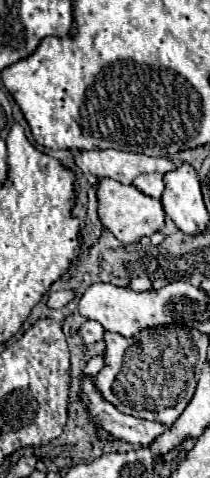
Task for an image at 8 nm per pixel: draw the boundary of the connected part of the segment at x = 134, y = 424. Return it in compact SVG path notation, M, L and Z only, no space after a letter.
M81 373L79 399L85 405L87 413L91 415L93 423L103 427L107 433L111 433L119 441L145 447L167 429L157 421L145 421L145 419L137 419L121 413L115 405L105 401L101 393L97 393L97 385L93 385L93 375Z

